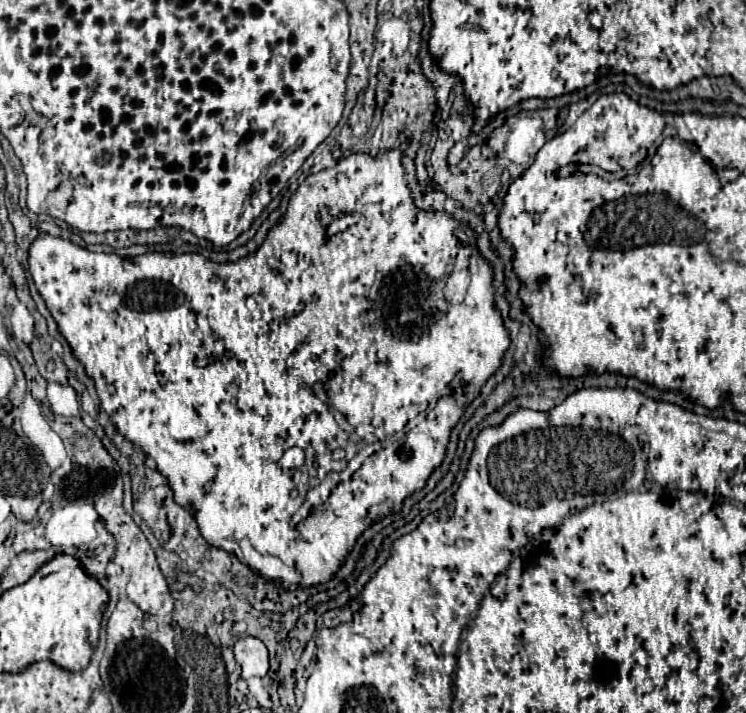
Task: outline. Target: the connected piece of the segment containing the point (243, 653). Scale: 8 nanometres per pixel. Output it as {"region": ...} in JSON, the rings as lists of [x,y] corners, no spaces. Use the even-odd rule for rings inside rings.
{"region":[[[246,636],[240,638],[234,644],[234,656],[236,662],[242,666],[242,676],[252,678],[252,676],[266,676],[268,674],[268,650],[260,638]]]}

